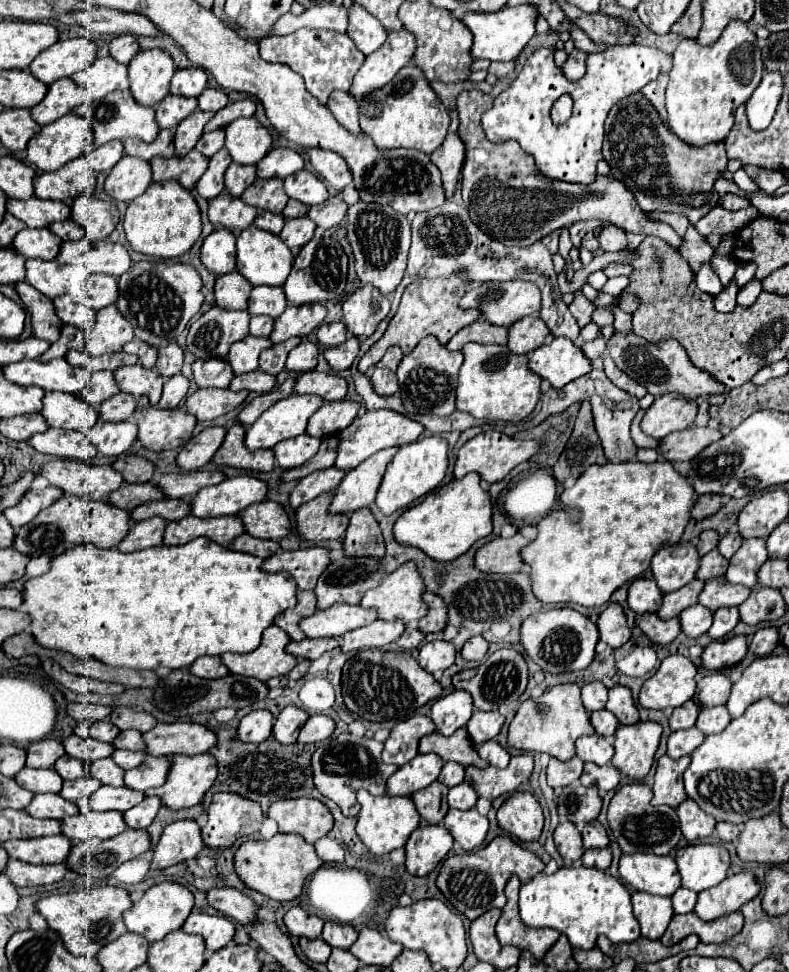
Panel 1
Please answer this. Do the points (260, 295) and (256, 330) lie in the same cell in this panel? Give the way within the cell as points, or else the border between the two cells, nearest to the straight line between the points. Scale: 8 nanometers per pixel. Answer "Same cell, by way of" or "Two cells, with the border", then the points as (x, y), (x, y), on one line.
Two cells, with the border (251, 315), (265, 315), (275, 319)

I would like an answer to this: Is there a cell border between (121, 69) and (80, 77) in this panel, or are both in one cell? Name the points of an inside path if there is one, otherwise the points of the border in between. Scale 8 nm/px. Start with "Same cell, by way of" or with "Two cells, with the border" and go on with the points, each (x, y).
Same cell, by way of (102, 77)

